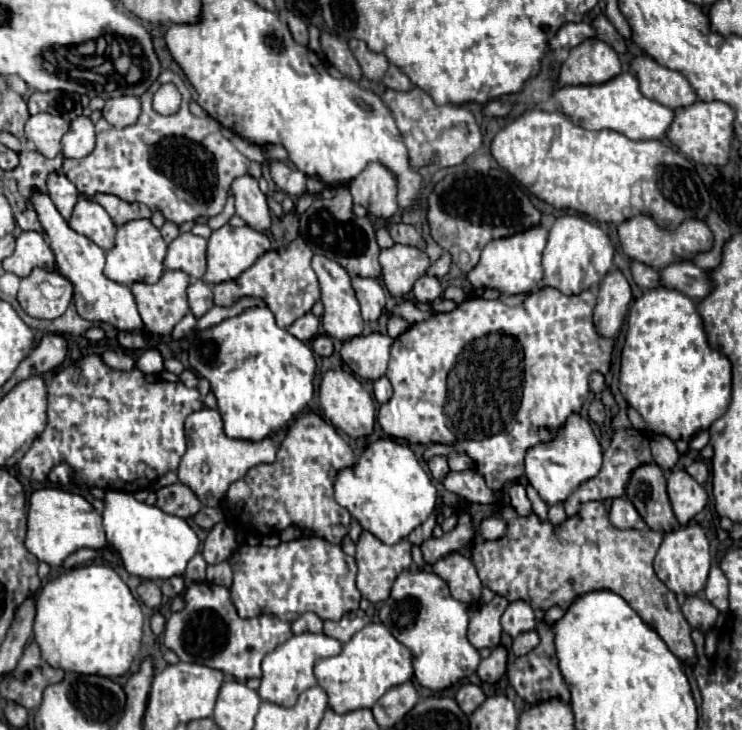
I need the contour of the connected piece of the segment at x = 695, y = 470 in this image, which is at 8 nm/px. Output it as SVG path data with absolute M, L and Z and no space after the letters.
M693 462L693 464L687 468L687 472L689 472L699 484L703 484L703 482L707 480L707 476L709 476L707 464L703 464L703 462Z

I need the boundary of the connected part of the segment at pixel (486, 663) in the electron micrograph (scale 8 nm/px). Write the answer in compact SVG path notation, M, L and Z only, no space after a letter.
M497 646L489 658L481 660L479 668L477 668L477 676L483 682L495 684L501 680L501 676L505 674L505 664L507 664L507 650L503 646Z

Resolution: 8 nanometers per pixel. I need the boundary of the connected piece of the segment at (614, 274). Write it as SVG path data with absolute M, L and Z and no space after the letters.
M611 270L597 294L597 306L593 312L593 324L599 336L615 338L625 322L625 314L631 302L631 288L619 270Z

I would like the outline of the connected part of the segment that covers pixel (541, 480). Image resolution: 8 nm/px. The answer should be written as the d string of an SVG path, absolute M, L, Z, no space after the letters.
M571 414L569 422L549 444L533 446L525 456L525 476L529 484L539 492L547 506L563 504L583 482L595 478L603 464L603 450L595 438L589 422L579 414Z

